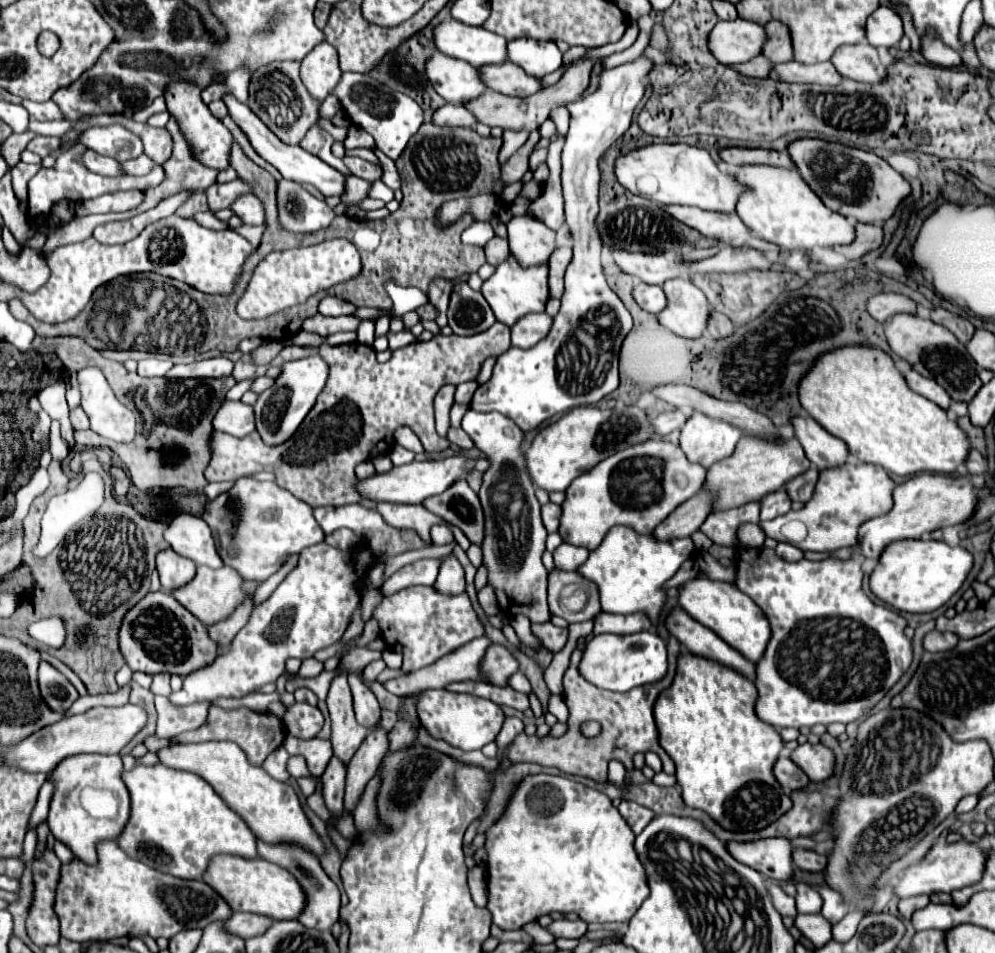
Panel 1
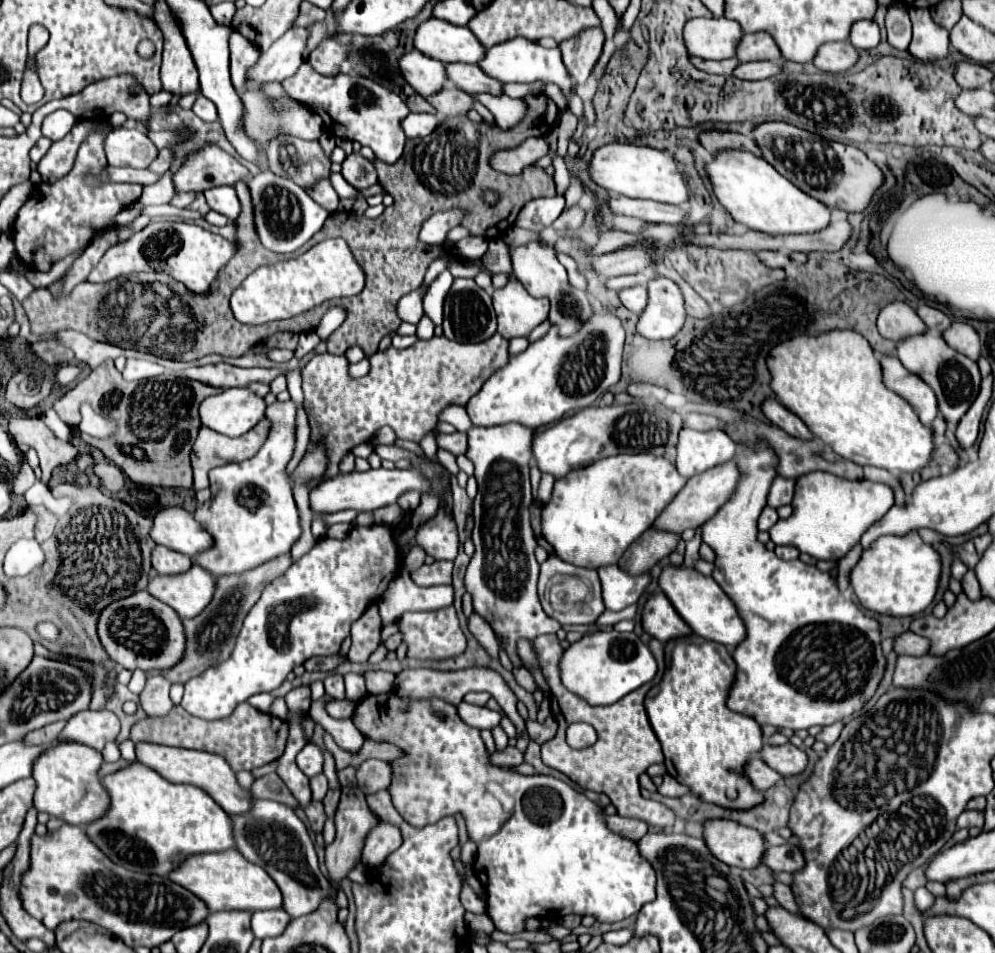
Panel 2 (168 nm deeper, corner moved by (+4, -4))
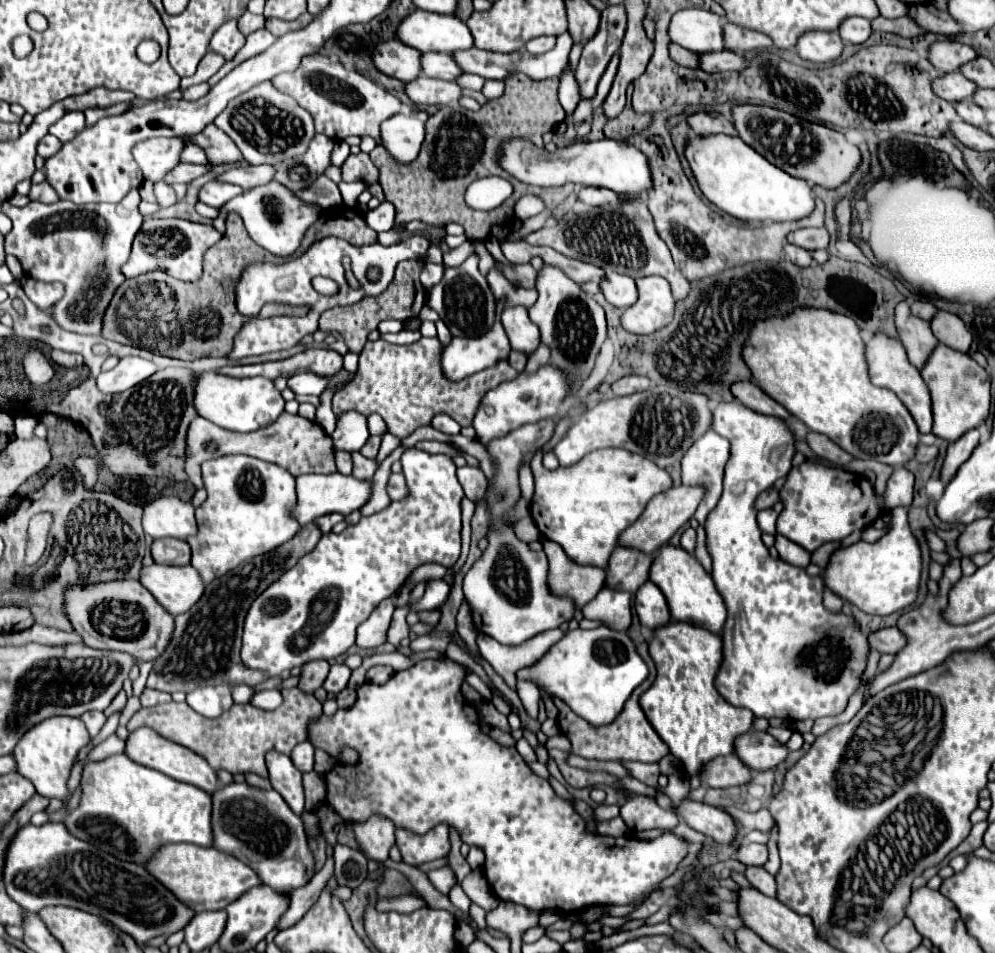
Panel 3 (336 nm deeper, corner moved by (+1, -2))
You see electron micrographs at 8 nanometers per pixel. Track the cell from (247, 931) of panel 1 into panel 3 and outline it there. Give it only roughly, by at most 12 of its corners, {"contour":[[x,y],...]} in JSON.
{"contour":[[334,859],[291,894],[277,930],[293,926],[317,902],[333,876]]}

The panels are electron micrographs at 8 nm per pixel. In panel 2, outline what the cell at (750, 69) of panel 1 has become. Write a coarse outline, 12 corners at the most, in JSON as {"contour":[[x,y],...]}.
{"contour":[[694,58],[696,68],[708,74],[730,76],[740,66],[738,58],[710,62]]}

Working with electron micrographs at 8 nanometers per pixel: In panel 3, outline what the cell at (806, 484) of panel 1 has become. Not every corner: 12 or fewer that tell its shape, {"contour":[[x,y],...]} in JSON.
{"contour":[[769,488],[757,496],[757,510],[771,508],[779,500],[777,490]]}

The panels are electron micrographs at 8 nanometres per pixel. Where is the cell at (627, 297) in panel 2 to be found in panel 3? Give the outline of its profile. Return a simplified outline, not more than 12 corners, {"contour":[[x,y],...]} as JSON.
{"contour":[[605,272],[599,286],[605,300],[627,308],[637,300],[635,280]]}

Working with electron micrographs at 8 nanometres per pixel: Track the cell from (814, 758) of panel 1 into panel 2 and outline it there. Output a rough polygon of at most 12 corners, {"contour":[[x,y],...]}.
{"contour":[[794,744],[764,746],[762,758],[784,776],[806,770],[808,756]]}

